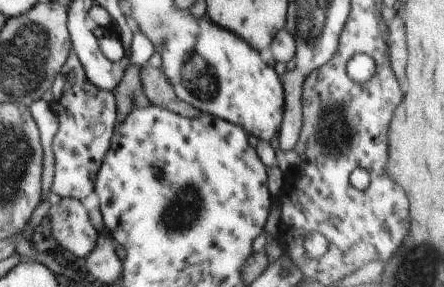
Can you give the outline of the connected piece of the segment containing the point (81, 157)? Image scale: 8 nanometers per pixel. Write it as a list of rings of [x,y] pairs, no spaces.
[[[73,48],[69,50],[59,76],[66,78],[61,94],[51,105],[58,118],[58,134],[53,142],[54,174],[52,197],[83,200],[94,191],[97,173],[111,148],[116,125],[116,98],[112,91],[104,91],[88,80],[81,61]]]

